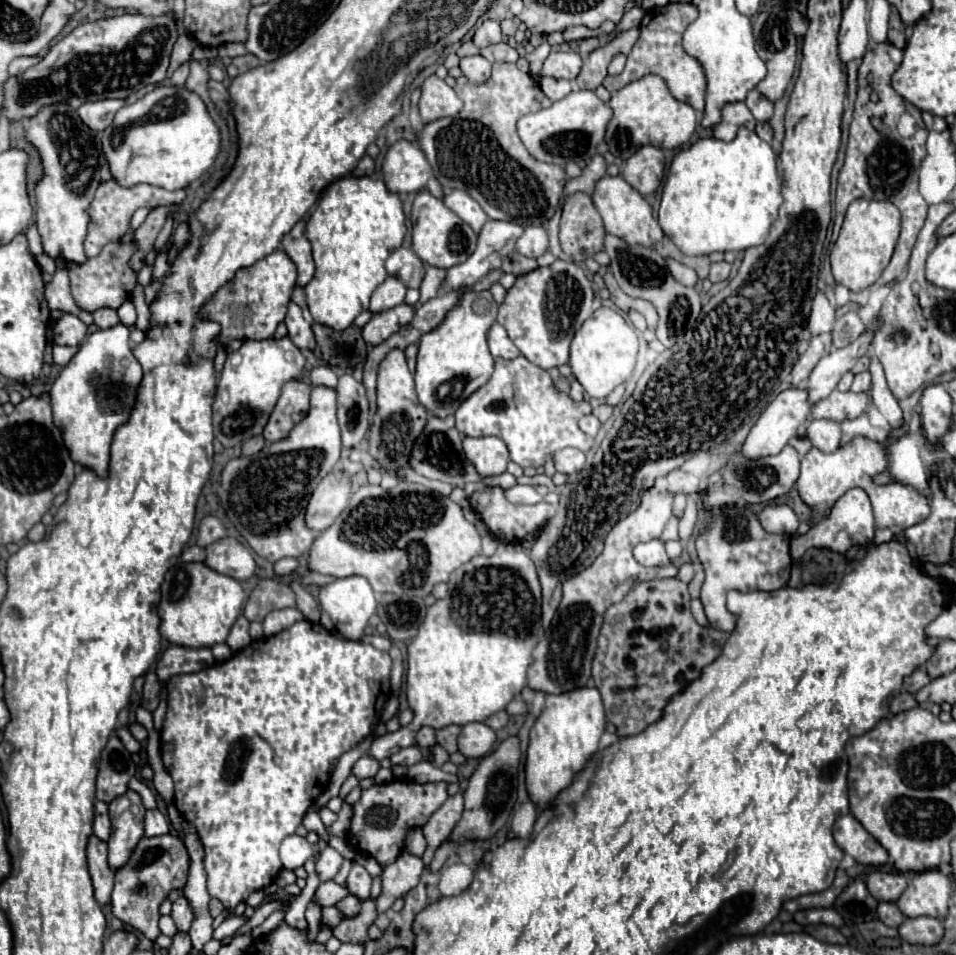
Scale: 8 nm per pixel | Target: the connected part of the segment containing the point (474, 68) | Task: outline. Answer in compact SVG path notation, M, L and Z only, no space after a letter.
M472 55L460 59L460 69L472 83L484 83L490 77L492 63L486 61L482 55Z

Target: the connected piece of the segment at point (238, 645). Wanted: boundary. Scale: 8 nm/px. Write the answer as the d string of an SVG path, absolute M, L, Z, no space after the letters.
M240 615L236 619L236 623L234 623L234 627L232 627L232 631L230 631L228 639L226 639L226 643L230 645L232 651L240 651L240 649L244 649L244 647L248 647L252 643L252 639L248 635L248 625L250 623L248 623L248 619L244 615Z

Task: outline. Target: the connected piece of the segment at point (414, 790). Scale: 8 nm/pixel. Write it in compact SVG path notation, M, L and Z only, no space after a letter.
M390 781L384 785L372 785L362 791L362 797L354 803L350 837L354 847L374 857L382 867L394 863L404 849L406 833L412 827L424 827L430 815L448 799L448 783L414 783L414 781Z

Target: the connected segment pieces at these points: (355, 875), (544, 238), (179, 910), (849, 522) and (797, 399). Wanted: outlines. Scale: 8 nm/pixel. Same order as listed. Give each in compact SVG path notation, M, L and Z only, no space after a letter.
M354 863L350 869L350 875L348 875L348 883L346 883L350 893L356 895L360 901L366 901L366 899L370 899L370 885L372 885L372 879L370 879L368 871L362 865Z
M526 227L516 243L516 251L524 257L540 257L548 249L548 233L542 227Z
M180 896L172 903L171 916L179 931L188 932L194 919L194 914L188 900L184 896Z
M852 487L832 505L828 515L818 525L812 525L812 529L806 535L790 539L790 557L794 563L800 561L808 547L826 547L836 553L846 553L852 547L868 549L870 545L874 545L872 539L874 539L874 515L872 515L870 499L864 489Z
M790 387L790 389L782 391L782 393L778 393L778 397L758 417L758 421L752 427L750 435L746 437L740 453L746 455L746 457L750 457L750 459L778 455L778 451L782 451L782 447L796 435L796 429L806 421L806 417L808 417L810 411L812 411L812 403L808 401L808 391L806 389Z

